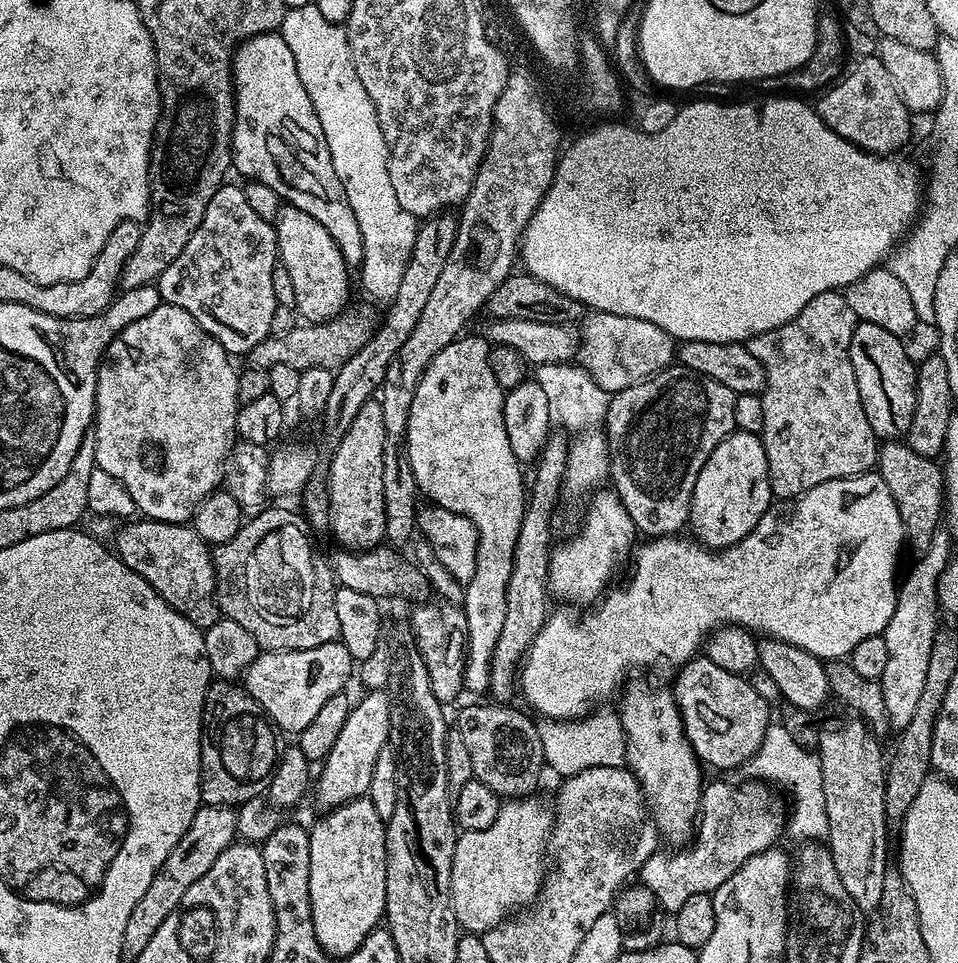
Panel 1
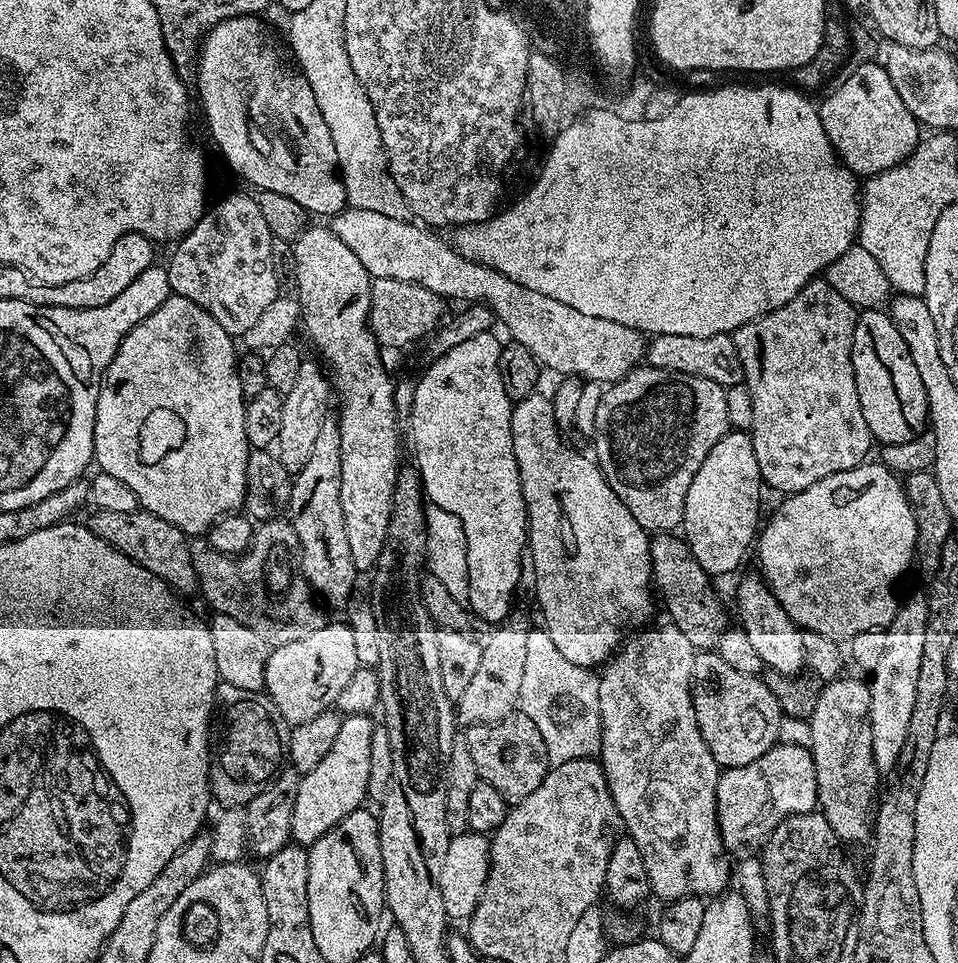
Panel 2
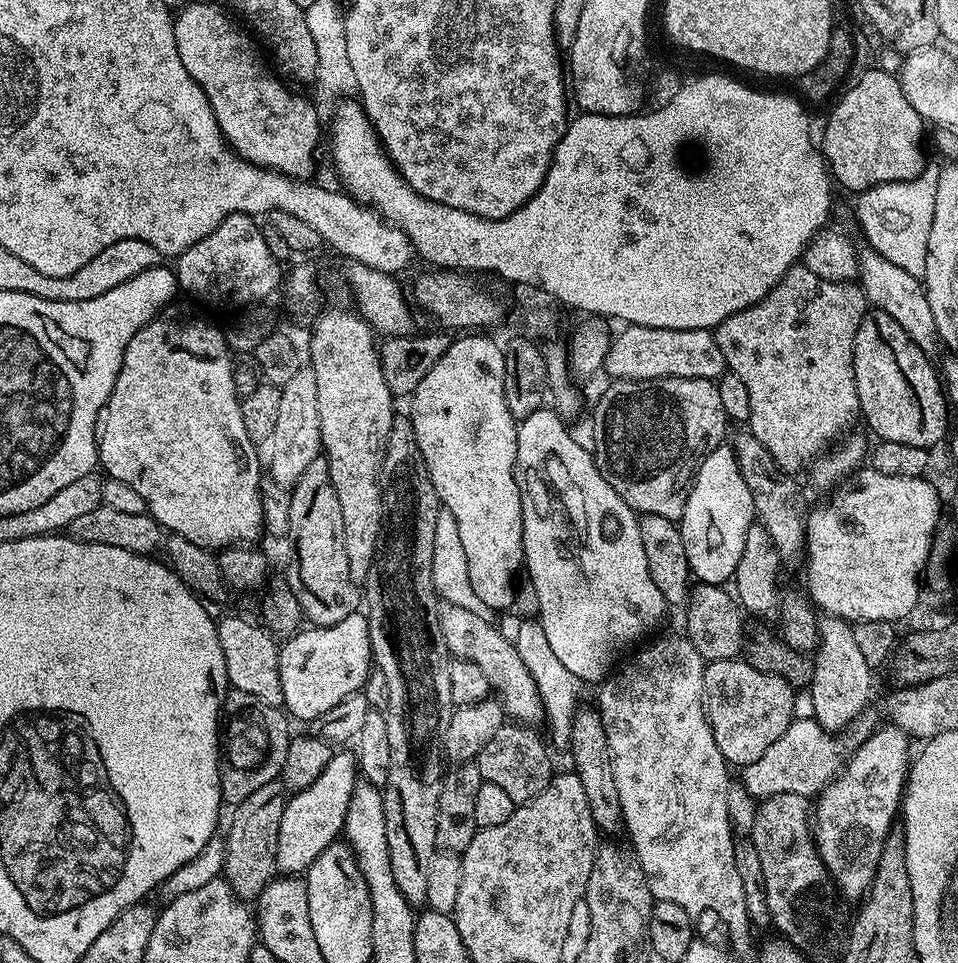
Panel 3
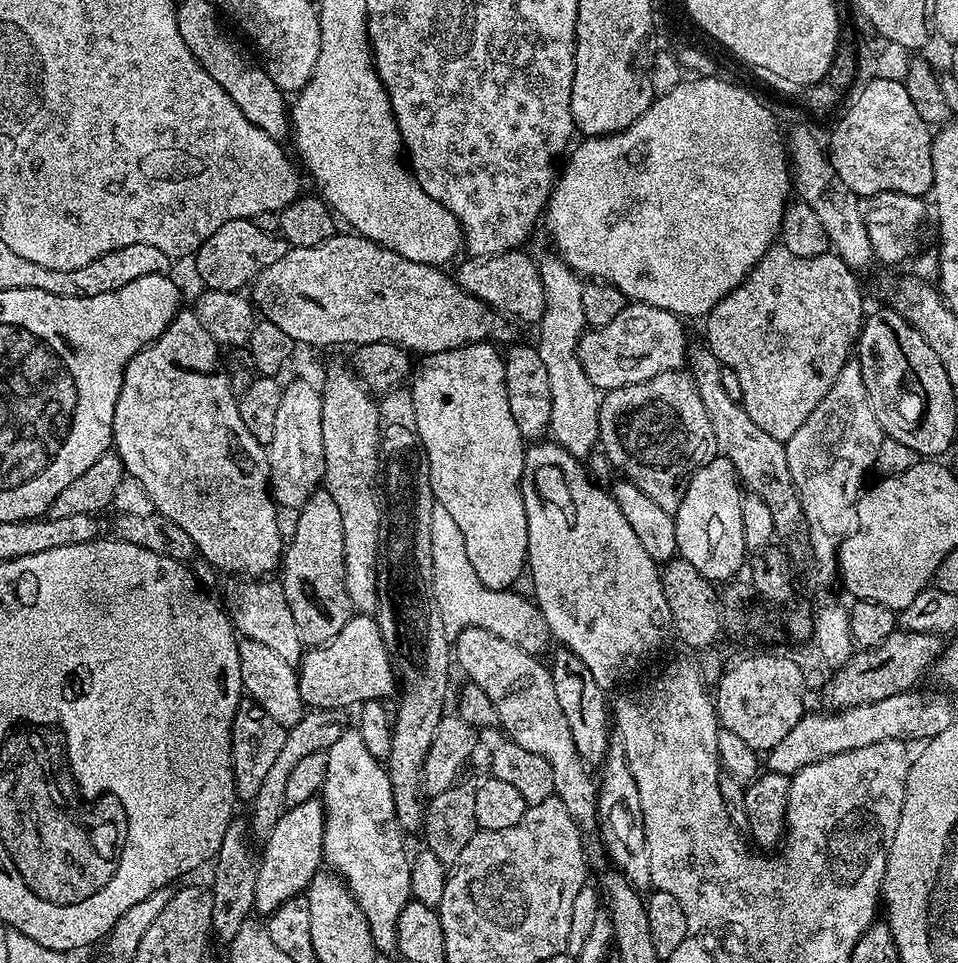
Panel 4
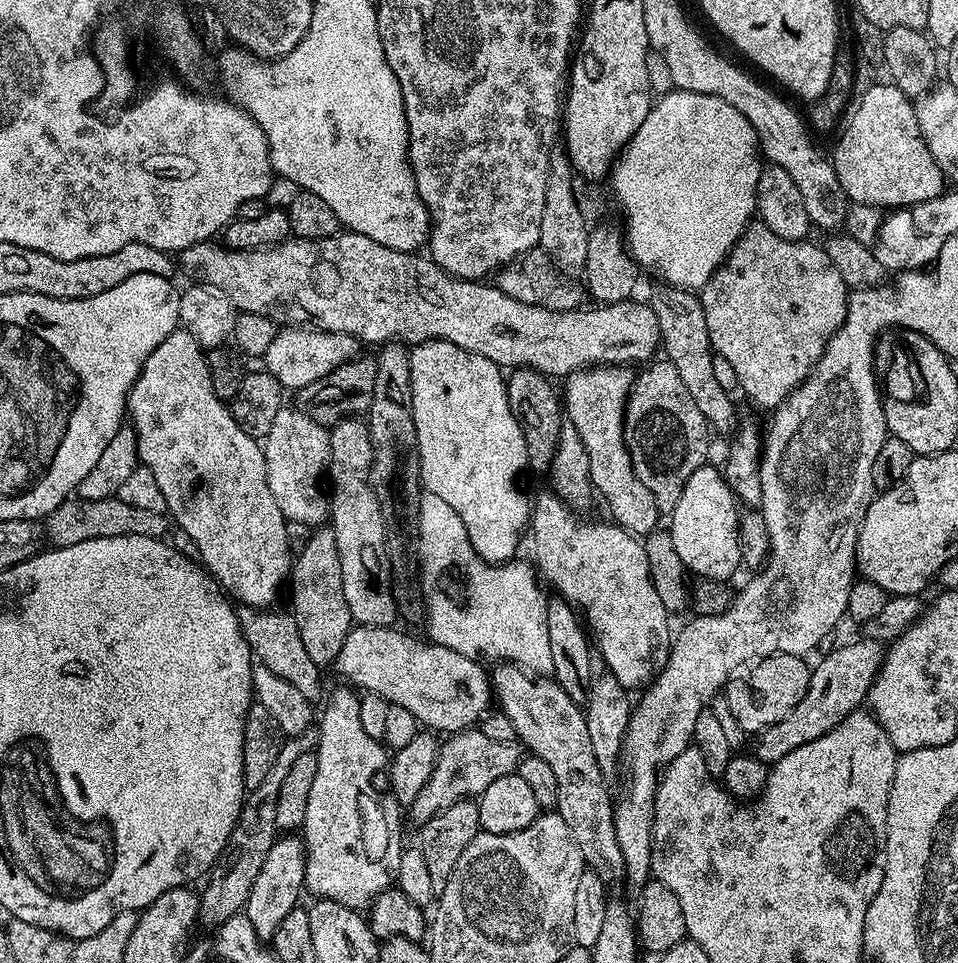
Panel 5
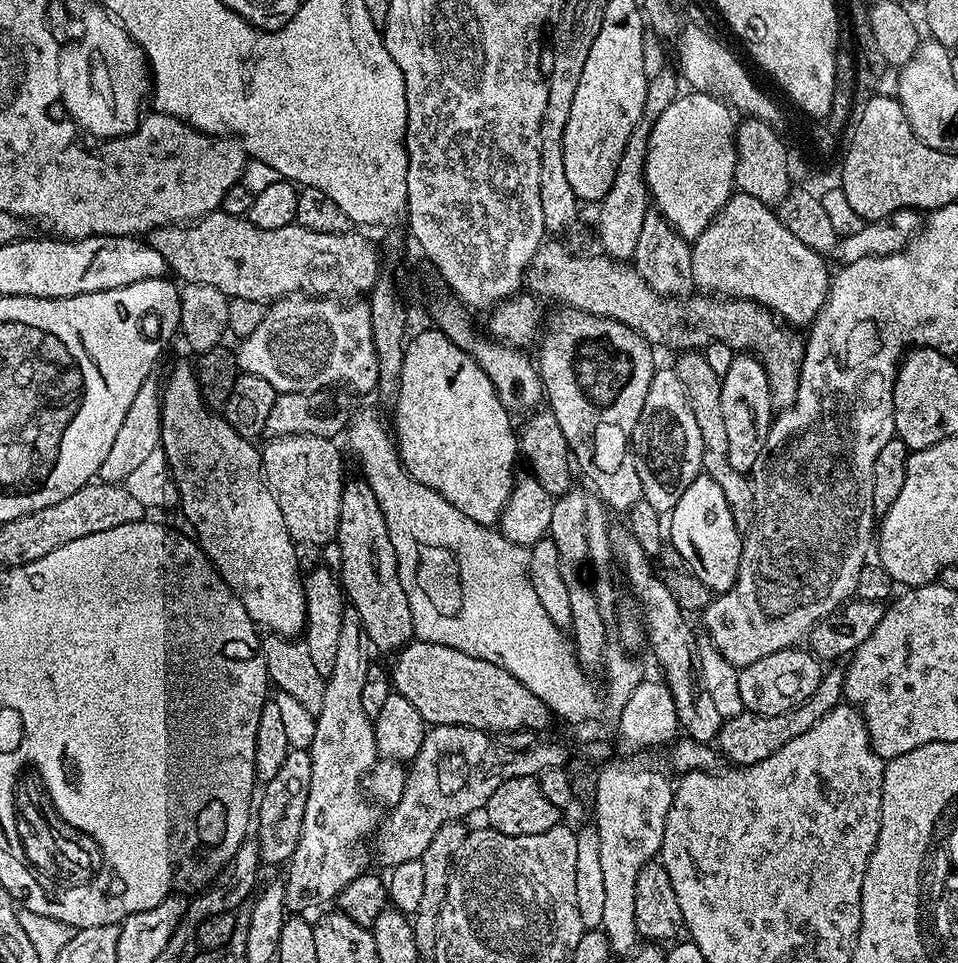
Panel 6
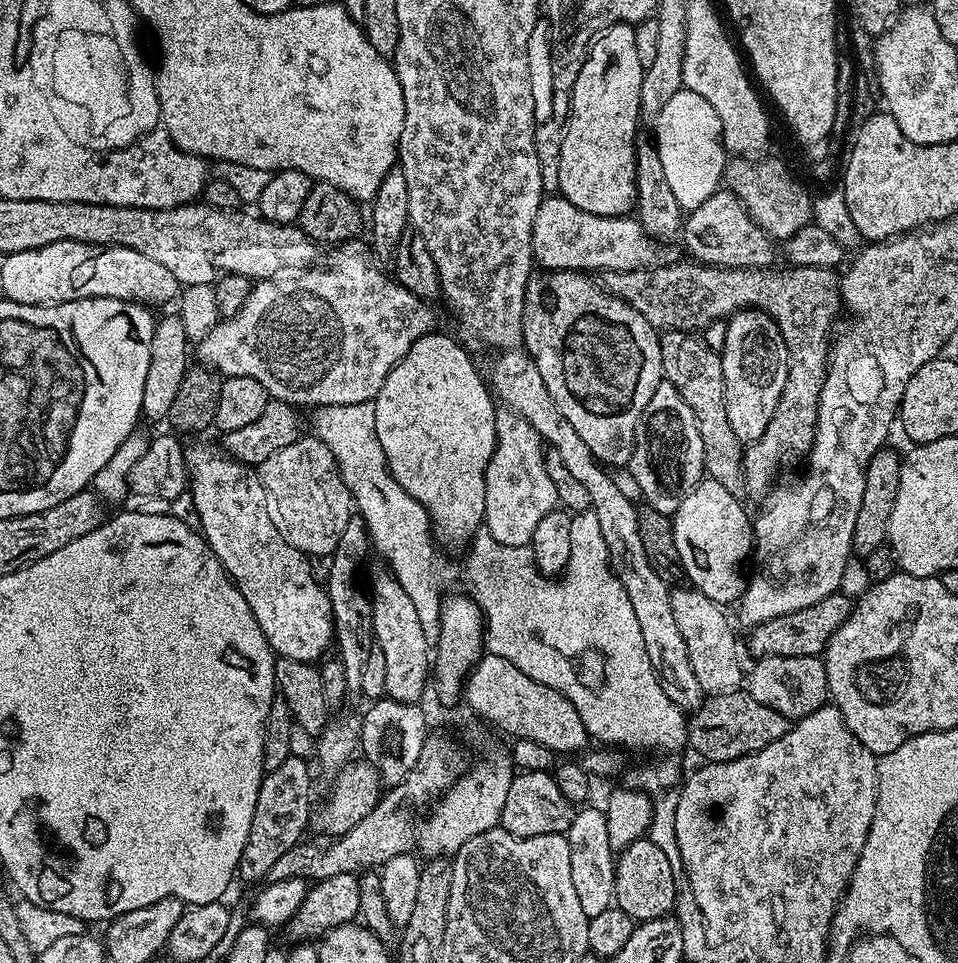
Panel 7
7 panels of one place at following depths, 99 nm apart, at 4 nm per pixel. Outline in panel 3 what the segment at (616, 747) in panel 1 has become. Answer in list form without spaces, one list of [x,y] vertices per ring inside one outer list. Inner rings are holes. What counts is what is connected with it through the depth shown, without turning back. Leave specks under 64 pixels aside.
[[[537,619],[524,621],[518,628],[514,643],[522,662],[530,670],[535,684],[539,688],[539,694],[544,702],[546,724],[552,730],[553,740],[560,746],[565,747],[570,741],[570,734],[574,718],[579,709],[578,700],[581,690],[584,690],[583,681],[571,674],[570,670],[559,661],[547,641],[546,632]]]

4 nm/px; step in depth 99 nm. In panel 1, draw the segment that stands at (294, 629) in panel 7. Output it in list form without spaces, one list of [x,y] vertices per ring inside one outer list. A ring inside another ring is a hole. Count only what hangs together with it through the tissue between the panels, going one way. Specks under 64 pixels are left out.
[[[160,303],[154,310],[150,310],[150,314],[146,314],[146,318],[138,318],[138,322],[134,322],[130,326],[126,326],[121,330],[114,339],[108,344],[108,350],[102,357],[99,372],[96,373],[96,414],[94,417],[94,435],[96,437],[96,466],[102,470],[106,470],[106,474],[114,474],[114,478],[118,478],[118,482],[122,482],[122,486],[126,486],[126,490],[130,490],[130,498],[134,498],[137,513],[141,517],[150,520],[161,520],[162,522],[170,522],[171,524],[188,524],[192,515],[196,513],[196,507],[202,502],[202,498],[206,498],[212,492],[217,491],[221,487],[224,479],[224,465],[228,463],[228,456],[232,453],[232,446],[236,443],[238,437],[236,434],[236,410],[238,407],[238,368],[235,368],[233,357],[225,348],[214,339],[210,334],[206,334],[202,330],[202,326],[198,326],[198,322],[194,322],[194,318],[190,318],[190,314],[186,314],[186,310],[182,310],[182,306],[170,306],[166,303]]]

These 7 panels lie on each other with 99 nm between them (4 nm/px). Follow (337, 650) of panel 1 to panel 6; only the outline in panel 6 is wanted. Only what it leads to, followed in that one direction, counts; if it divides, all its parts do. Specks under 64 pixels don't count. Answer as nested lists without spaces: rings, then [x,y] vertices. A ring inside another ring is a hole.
[[[413,639],[404,645],[399,652],[395,653],[396,660],[390,664],[390,679],[395,695],[407,698],[422,714],[425,725],[433,726],[437,724],[453,724],[454,726],[474,727],[478,731],[489,734],[499,734],[510,730],[522,730],[531,728],[541,730],[554,720],[553,713],[514,674],[510,674],[502,666],[494,662],[482,662],[482,658],[470,658],[462,654],[462,650],[454,650],[450,646],[442,646],[434,642]]]

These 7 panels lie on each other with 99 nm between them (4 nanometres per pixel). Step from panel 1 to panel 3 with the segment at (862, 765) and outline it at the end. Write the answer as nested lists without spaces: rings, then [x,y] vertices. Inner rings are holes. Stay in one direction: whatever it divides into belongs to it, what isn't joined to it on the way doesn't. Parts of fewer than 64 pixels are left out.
[[[837,616],[819,617],[820,644],[814,653],[814,674],[810,685],[812,692],[811,715],[829,730],[843,730],[865,711],[872,696],[874,669],[862,658],[862,649],[854,642],[852,624]]]

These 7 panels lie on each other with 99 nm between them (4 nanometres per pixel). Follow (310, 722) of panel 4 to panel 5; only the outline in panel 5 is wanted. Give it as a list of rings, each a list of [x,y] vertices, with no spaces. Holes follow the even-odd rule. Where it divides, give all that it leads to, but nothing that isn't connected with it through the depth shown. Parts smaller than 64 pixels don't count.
[[[315,727],[306,729],[304,733],[290,736],[278,750],[278,758],[274,758],[274,766],[270,766],[270,774],[262,781],[262,786],[251,789],[245,795],[244,804],[240,807],[238,822],[230,834],[224,853],[216,861],[210,875],[207,877],[204,892],[199,893],[200,919],[199,923],[218,926],[226,922],[226,918],[237,915],[250,898],[250,886],[254,886],[254,878],[262,871],[262,862],[266,859],[266,850],[274,846],[278,838],[276,827],[276,811],[278,810],[278,790],[282,790],[282,778],[294,766],[295,760],[302,754],[313,751],[318,735]]]

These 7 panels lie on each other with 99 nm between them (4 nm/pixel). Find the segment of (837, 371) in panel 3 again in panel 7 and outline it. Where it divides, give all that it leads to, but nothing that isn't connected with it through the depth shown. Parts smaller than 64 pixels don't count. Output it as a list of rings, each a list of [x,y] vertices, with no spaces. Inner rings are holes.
[[[727,190],[710,194],[702,206],[691,209],[683,217],[682,237],[693,261],[718,268],[748,268],[756,266],[768,252],[770,237],[750,218],[746,206]]]

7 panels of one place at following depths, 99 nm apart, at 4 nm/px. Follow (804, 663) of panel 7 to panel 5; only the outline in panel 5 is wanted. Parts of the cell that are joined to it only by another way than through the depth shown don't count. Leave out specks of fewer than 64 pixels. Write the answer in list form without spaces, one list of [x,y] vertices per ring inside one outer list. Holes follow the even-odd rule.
[[[790,654],[767,656],[728,681],[726,699],[745,734],[755,734],[769,724],[777,724],[781,718],[790,714],[790,710],[794,710],[794,706],[798,706],[798,702],[802,702],[802,694],[806,694],[810,679],[809,665],[804,665],[804,662],[801,657]]]

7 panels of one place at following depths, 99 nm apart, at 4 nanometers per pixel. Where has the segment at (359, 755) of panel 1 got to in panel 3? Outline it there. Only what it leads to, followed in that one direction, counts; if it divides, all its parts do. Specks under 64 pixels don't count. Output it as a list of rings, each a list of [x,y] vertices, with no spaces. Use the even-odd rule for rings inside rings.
[[[348,750],[333,751],[326,770],[306,790],[293,792],[285,799],[281,829],[278,830],[278,854],[276,871],[280,874],[304,874],[332,844],[341,839],[346,810],[350,810],[350,798],[358,783],[358,765],[355,755]]]

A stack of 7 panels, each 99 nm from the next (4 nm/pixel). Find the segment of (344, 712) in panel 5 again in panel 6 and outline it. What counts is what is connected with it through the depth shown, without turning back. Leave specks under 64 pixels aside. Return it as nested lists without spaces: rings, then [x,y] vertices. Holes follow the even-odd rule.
[[[351,606],[345,607],[342,618],[342,634],[338,641],[338,655],[334,661],[334,671],[324,681],[326,695],[322,710],[316,715],[317,726],[311,746],[310,795],[306,797],[306,814],[302,814],[302,834],[298,838],[298,850],[294,850],[286,865],[288,876],[283,877],[286,909],[292,914],[307,913],[307,908],[328,904],[339,897],[340,892],[354,878],[361,875],[360,860],[356,857],[356,843],[364,835],[375,833],[378,827],[377,809],[370,803],[362,781],[376,765],[378,753],[372,729],[373,717],[366,714],[362,706],[362,689],[366,682],[366,670],[373,663],[374,649],[370,634],[362,626],[358,614]]]

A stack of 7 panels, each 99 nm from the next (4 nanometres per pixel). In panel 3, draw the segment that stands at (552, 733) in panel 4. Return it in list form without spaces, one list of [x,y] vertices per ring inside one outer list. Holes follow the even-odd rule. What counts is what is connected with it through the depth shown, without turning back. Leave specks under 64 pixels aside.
[[[441,603],[442,638],[449,653],[455,659],[472,660],[474,666],[482,666],[482,674],[486,674],[489,689],[504,707],[505,717],[525,726],[539,725],[539,720],[541,723],[545,719],[544,702],[540,697],[539,688],[530,670],[526,668],[526,663],[519,657],[515,643],[509,637],[507,640],[486,617],[487,615],[474,610],[466,610],[466,606]]]

